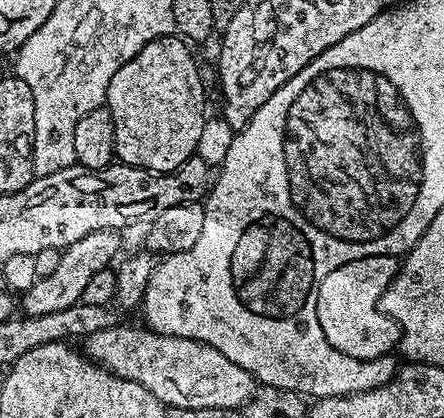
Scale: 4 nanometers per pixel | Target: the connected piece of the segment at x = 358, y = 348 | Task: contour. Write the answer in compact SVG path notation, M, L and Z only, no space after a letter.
M381 254L380 256L365 257L362 260L352 260L342 264L335 271L324 276L320 288L317 289L317 320L324 336L337 351L354 359L376 359L389 355L401 341L401 330L396 321L386 317L378 304L391 280L398 274L399 259L395 255Z

